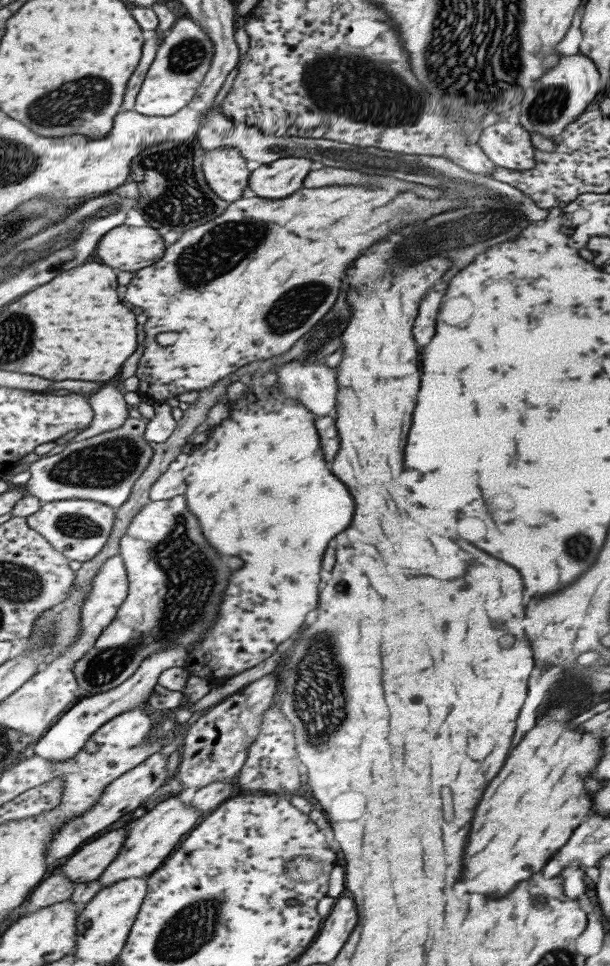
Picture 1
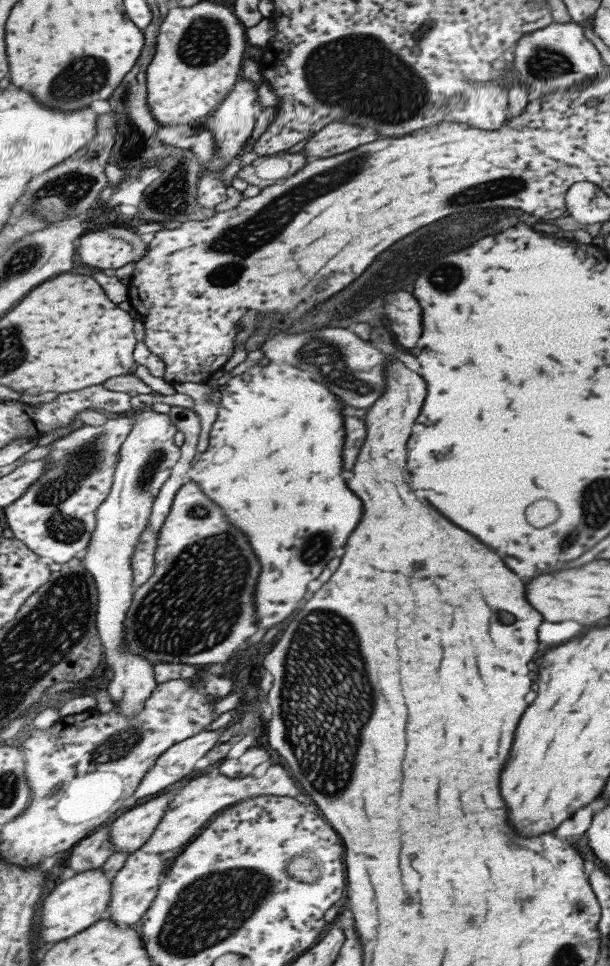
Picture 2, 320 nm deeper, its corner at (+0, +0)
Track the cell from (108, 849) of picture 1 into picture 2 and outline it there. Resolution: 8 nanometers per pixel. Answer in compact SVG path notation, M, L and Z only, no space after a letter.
M160 794L156 798L141 804L126 808L123 814L118 815L109 825L109 834L111 844L115 847L114 852L125 852L127 854L135 852L141 848L144 842L151 836L155 827L161 820L163 813L169 805L169 796Z

